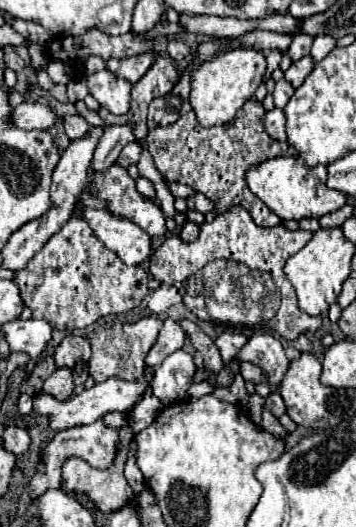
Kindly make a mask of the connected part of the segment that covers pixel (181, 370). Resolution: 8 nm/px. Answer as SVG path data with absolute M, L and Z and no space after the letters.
M177 350L169 354L161 366L155 368L151 390L153 394L165 404L177 404L183 400L185 392L189 390L193 376L195 376L195 362L193 356L185 350Z

